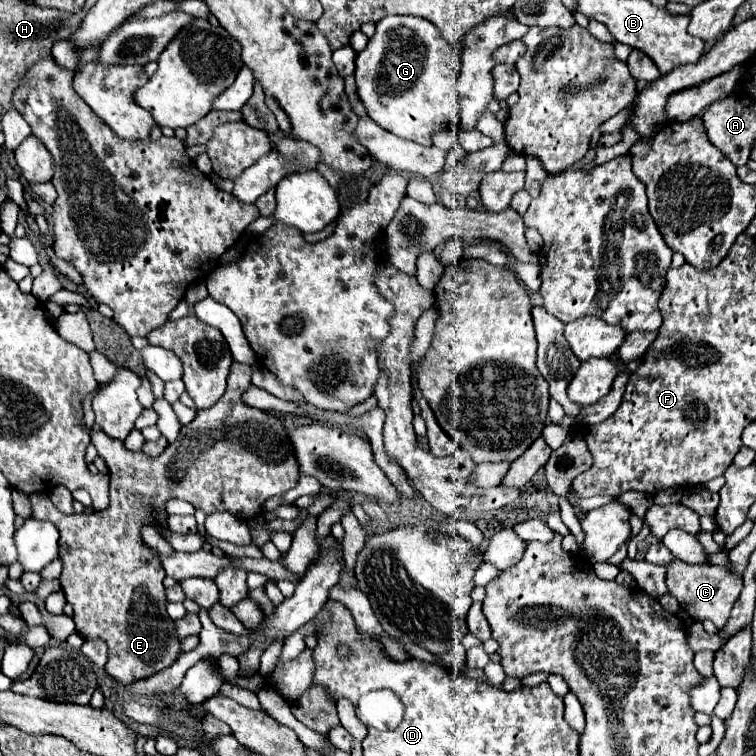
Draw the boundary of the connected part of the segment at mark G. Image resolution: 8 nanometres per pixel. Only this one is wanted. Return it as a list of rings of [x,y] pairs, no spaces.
[[[386,16],[376,22],[376,34],[368,40],[368,46],[356,58],[356,88],[358,96],[366,108],[366,114],[384,130],[396,134],[398,138],[412,140],[420,146],[432,146],[432,134],[444,128],[456,128],[456,80],[460,60],[452,56],[452,48],[440,36],[440,30],[416,16]]]

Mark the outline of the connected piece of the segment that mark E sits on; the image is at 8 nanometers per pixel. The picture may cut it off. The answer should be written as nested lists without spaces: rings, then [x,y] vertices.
[[[234,362],[224,396],[212,408],[200,410],[188,426],[182,426],[176,442],[172,442],[160,456],[148,456],[140,450],[132,452],[122,440],[114,440],[104,432],[92,432],[92,444],[110,470],[110,504],[106,510],[95,511],[94,514],[62,514],[48,496],[30,496],[32,518],[48,520],[60,530],[60,584],[66,600],[74,606],[76,632],[84,638],[102,638],[108,644],[106,672],[122,684],[132,684],[160,672],[172,666],[182,654],[182,640],[176,634],[176,622],[166,612],[166,590],[162,584],[166,576],[164,568],[156,556],[148,556],[140,538],[140,526],[152,524],[148,520],[152,508],[164,508],[166,500],[182,498],[194,504],[194,508],[202,508],[206,514],[226,510],[242,520],[252,520],[262,512],[262,504],[268,498],[284,494],[298,484],[300,466],[282,420],[266,410],[258,410],[242,402],[242,394],[252,384],[250,374],[252,368],[248,364]]]

